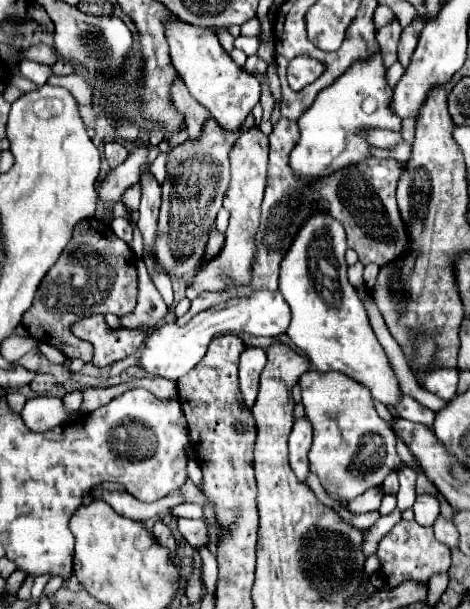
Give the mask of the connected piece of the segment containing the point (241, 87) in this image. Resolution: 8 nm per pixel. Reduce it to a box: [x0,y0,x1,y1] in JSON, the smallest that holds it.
[164,16,260,130]

